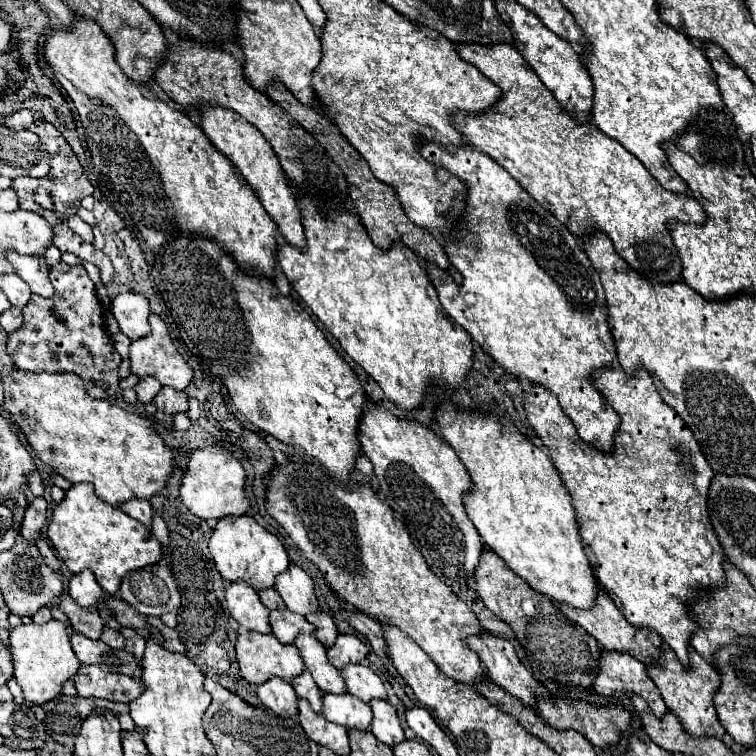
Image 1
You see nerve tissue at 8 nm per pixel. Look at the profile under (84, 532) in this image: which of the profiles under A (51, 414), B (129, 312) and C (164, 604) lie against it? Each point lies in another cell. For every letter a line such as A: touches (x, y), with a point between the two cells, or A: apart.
A: touches (96, 493)
B: apart
C: touches (133, 570)

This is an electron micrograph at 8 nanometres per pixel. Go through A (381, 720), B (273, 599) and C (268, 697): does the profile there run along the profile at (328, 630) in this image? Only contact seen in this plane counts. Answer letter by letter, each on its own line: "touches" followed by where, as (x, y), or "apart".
A: apart
B: apart
C: apart

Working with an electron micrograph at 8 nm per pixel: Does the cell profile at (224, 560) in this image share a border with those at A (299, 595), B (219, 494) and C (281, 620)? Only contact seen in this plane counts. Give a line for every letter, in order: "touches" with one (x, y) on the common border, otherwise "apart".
A: touches (279, 574)
B: touches (233, 515)
C: apart

